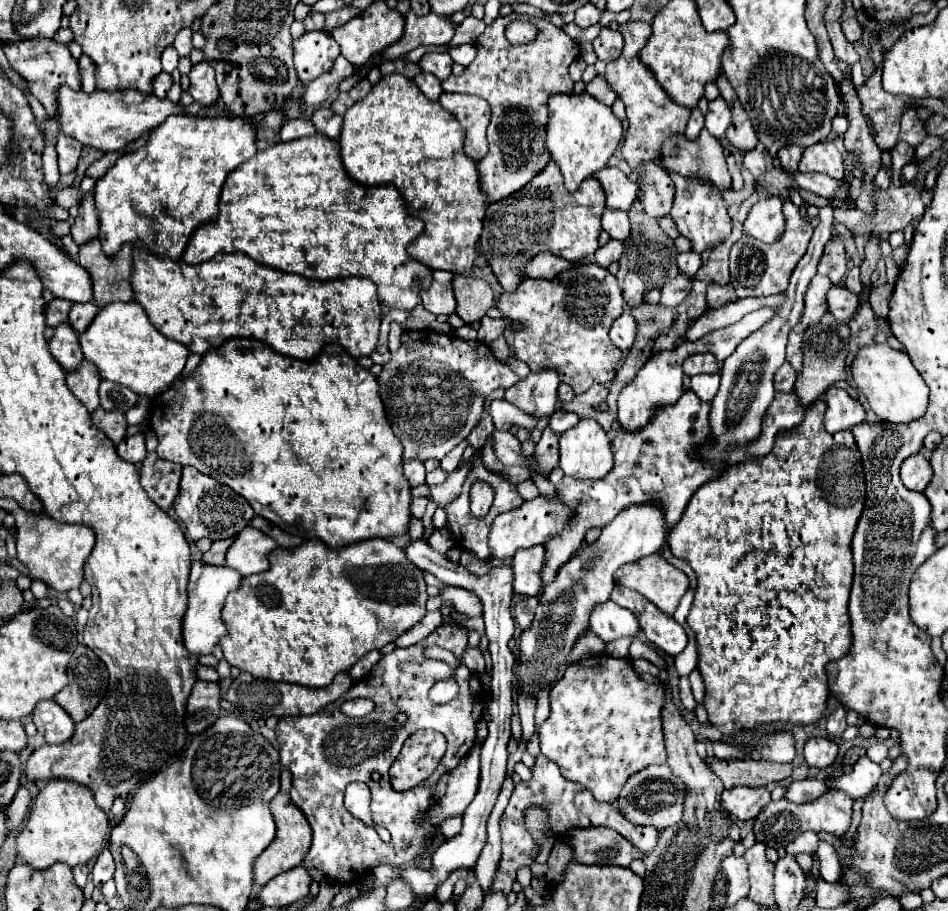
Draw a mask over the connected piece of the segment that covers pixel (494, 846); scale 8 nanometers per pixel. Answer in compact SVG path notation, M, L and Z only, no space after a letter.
M507 776L505 778L505 786L501 788L501 794L497 798L497 804L489 816L489 822L487 822L487 844L485 848L481 850L481 856L477 860L477 866L475 866L475 874L477 874L477 880L481 884L481 890L485 894L489 894L489 888L495 880L495 874L497 874L497 866L499 866L499 858L501 858L501 834L499 834L499 820L501 820L501 814L509 802L509 796L513 792L513 780Z

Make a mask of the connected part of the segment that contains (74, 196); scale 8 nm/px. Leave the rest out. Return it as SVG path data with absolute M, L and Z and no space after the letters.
M63 188L57 192L57 204L63 208L71 208L73 204L81 204L83 196L79 196L79 188Z

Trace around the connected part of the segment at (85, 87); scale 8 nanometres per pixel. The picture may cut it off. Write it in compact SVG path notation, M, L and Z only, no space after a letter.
M81 54L79 62L79 72L81 72L81 90L83 92L93 92L93 62L89 62L89 58L85 58L85 54Z

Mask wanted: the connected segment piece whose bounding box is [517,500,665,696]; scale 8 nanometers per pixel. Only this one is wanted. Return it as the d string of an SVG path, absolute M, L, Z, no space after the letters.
M643 502L643 504L631 504L625 506L609 524L601 528L601 536L593 542L583 546L569 562L565 562L559 570L557 576L551 584L543 588L543 594L539 596L539 608L535 612L535 618L527 630L521 632L519 636L519 680L517 680L517 690L521 692L531 692L535 696L537 690L525 690L525 684L551 684L555 676L559 674L559 668L567 664L567 658L575 646L575 642L589 630L589 616L597 604L603 604L609 600L611 590L613 590L613 574L617 568L623 564L637 562L649 554L655 554L665 546L665 512L659 502Z

